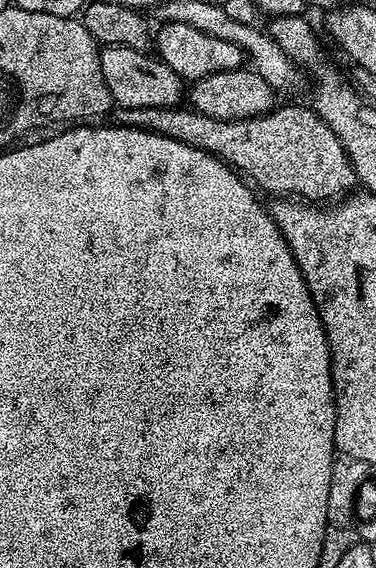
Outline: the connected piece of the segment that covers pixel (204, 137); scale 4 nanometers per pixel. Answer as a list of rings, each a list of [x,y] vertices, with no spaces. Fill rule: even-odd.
[[[184,105],[117,106],[111,112],[110,119],[121,127],[153,131],[162,137],[209,151],[239,172],[245,180],[255,184],[261,192],[269,191],[272,197],[295,197],[300,201],[324,205],[347,196],[357,186],[358,180],[338,137],[324,119],[316,116],[311,106],[280,106],[273,106],[266,114],[249,119],[215,119],[187,106],[184,108]]]

